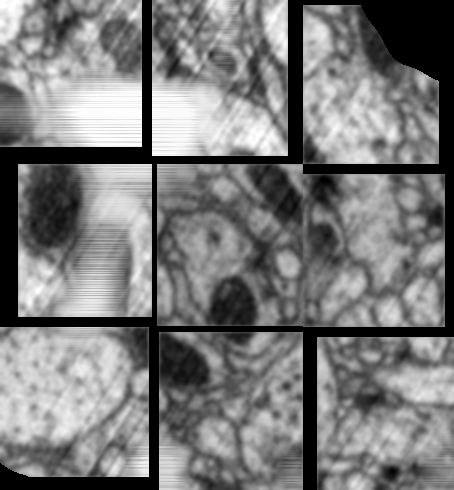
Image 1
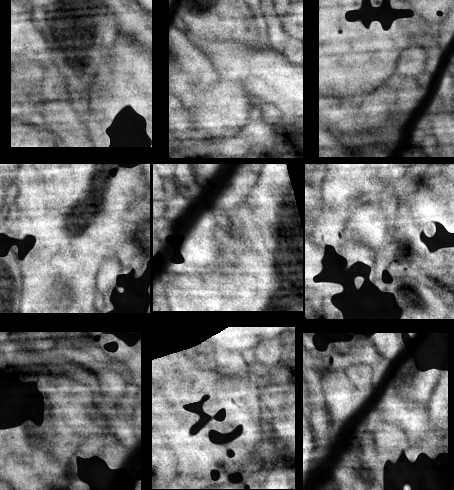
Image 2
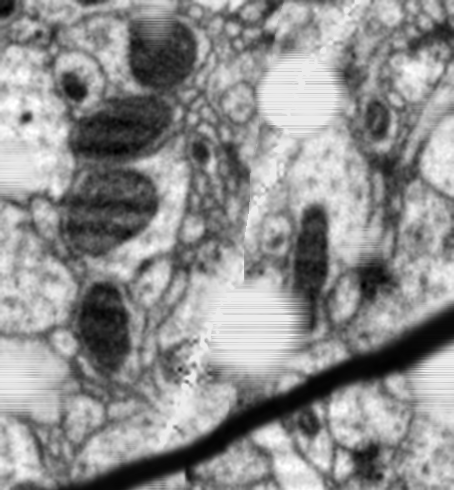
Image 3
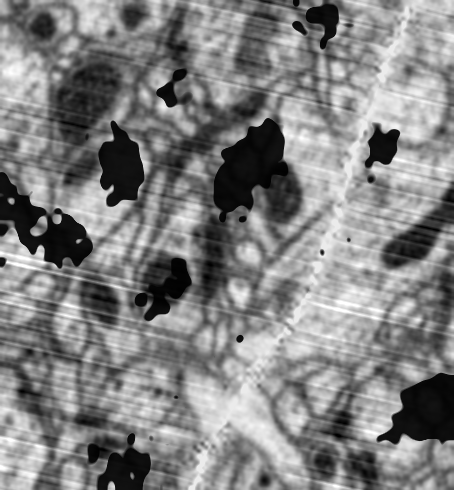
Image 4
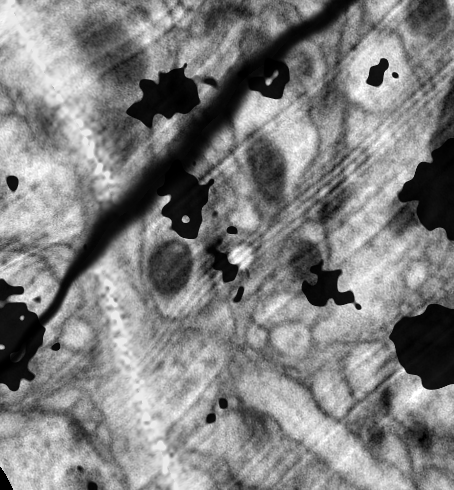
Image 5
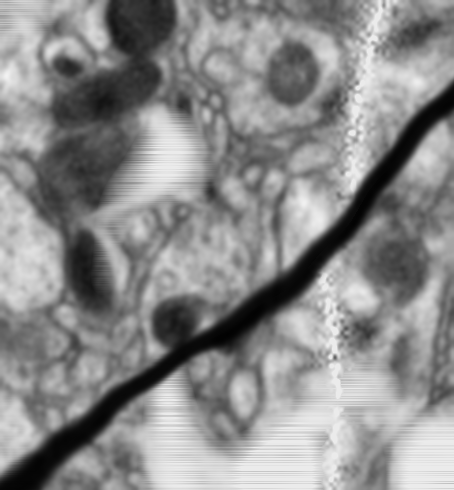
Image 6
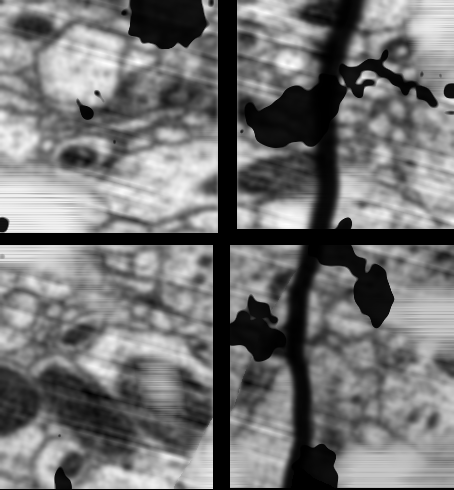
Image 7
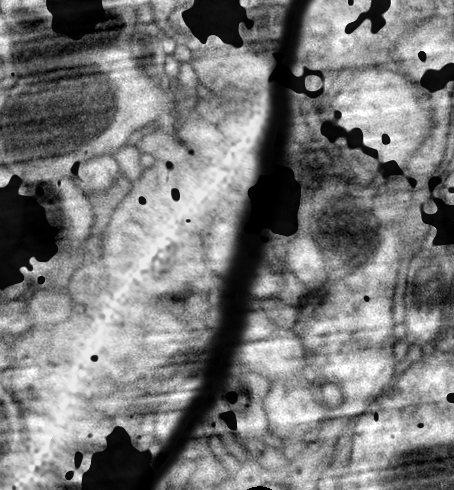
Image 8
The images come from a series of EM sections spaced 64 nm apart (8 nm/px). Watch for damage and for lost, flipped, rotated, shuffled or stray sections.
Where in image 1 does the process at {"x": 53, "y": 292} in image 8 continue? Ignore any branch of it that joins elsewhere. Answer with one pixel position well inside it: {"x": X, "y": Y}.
{"x": 215, "y": 435}

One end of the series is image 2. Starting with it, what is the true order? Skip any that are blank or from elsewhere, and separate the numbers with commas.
2, 4, 5, 1, 3, 7, 6, 8

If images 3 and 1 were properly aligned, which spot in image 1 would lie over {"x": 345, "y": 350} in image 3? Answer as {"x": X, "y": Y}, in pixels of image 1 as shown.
{"x": 360, "y": 256}

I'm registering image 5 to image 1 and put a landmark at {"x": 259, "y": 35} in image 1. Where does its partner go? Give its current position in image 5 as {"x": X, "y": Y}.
{"x": 346, "y": 66}

